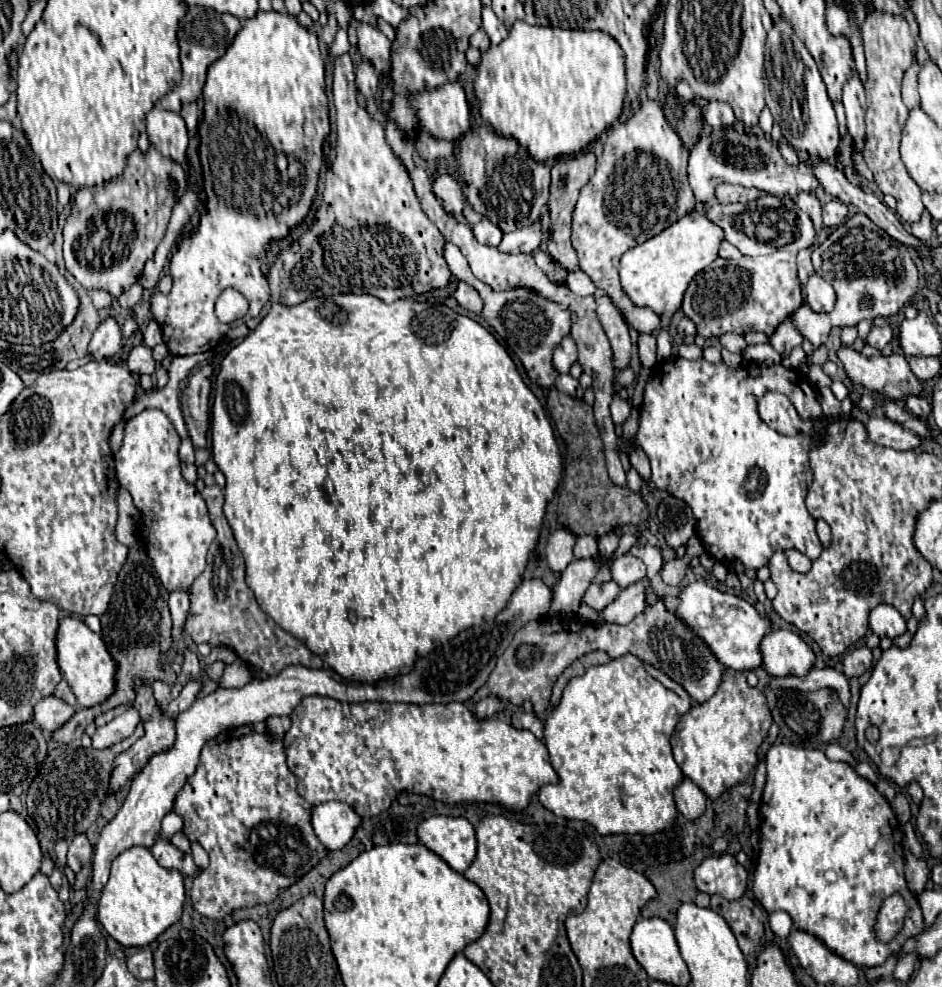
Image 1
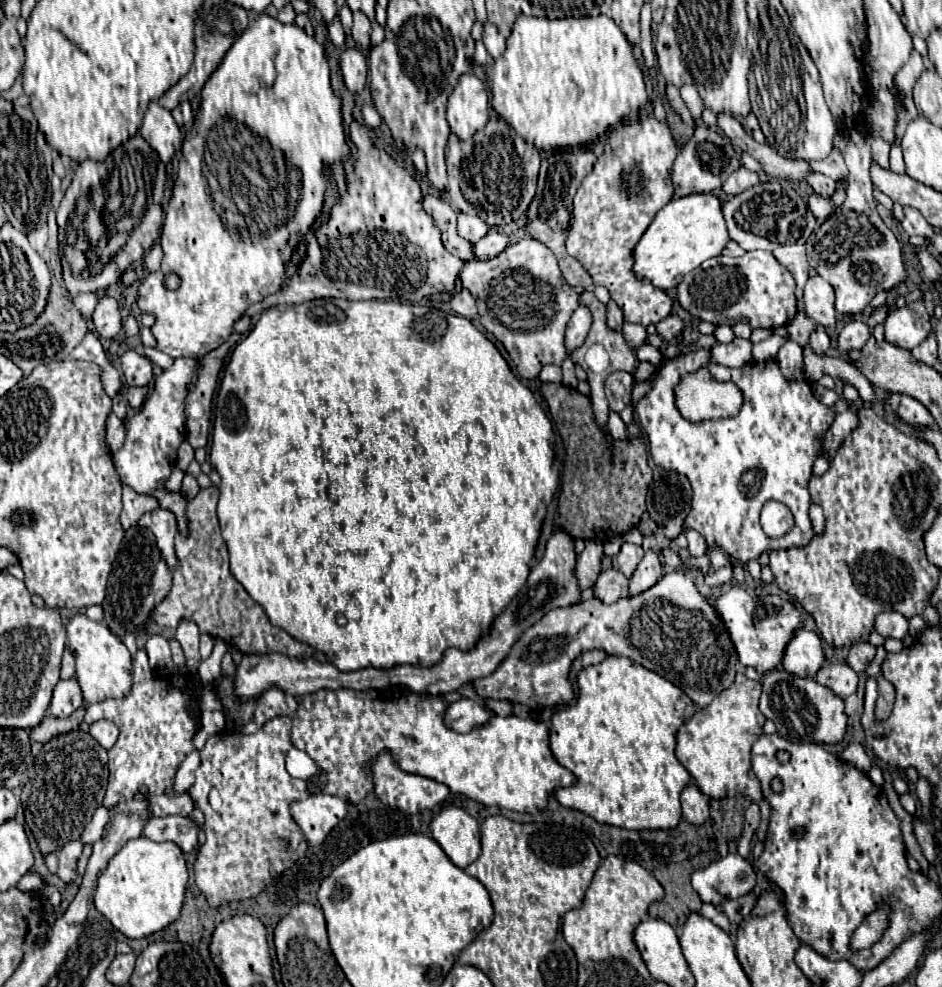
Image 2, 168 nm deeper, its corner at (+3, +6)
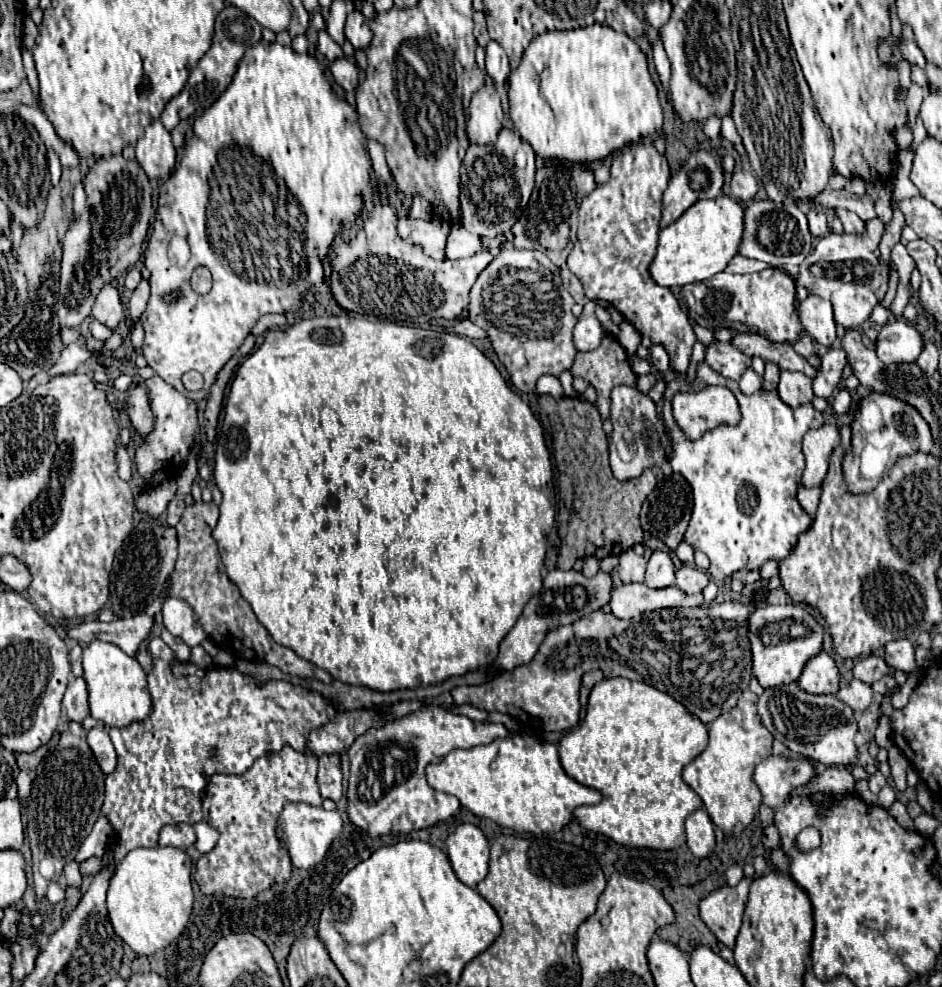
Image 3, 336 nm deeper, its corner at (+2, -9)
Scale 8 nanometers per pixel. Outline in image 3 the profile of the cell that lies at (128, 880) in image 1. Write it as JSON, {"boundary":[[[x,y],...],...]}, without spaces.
{"boundary":[[[174,846],[134,848],[116,866],[108,888],[108,916],[114,932],[136,952],[150,956],[172,944],[192,914],[192,858]]]}

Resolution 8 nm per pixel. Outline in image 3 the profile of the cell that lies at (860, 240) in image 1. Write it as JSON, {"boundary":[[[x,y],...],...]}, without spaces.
{"boundary":[[[878,218],[866,222],[862,236],[840,236],[832,232],[826,238],[820,238],[810,256],[800,264],[796,282],[802,284],[810,294],[830,294],[836,324],[842,324],[846,330],[860,328],[888,290],[888,264],[882,262],[878,250],[882,232],[884,224]]]}

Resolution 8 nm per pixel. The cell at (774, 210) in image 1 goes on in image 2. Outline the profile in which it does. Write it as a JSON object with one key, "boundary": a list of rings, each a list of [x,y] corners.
{"boundary":[[[779,181],[759,183],[753,189],[747,189],[745,193],[729,197],[723,203],[721,211],[727,221],[729,237],[735,243],[739,243],[745,251],[753,251],[753,249],[773,251],[785,243],[797,243],[799,239],[803,239],[805,243],[805,235],[809,239],[809,235],[815,229],[815,217],[809,211],[807,203],[799,195],[797,195],[797,201],[791,195],[785,195]]]}

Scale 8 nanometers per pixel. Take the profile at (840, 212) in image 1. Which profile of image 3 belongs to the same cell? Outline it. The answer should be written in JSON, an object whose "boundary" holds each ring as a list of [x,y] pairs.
{"boundary":[[[816,208],[808,210],[808,224],[810,224],[810,232],[812,236],[826,236],[828,234],[828,222],[826,216],[822,212],[818,212]]]}

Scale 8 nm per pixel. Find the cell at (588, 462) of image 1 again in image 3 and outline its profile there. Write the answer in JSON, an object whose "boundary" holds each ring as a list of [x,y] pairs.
{"boundary":[[[540,396],[538,404],[540,418],[548,426],[552,438],[558,468],[558,534],[562,540],[558,568],[570,570],[574,560],[586,556],[618,556],[634,544],[640,544],[644,532],[638,514],[642,502],[656,486],[652,470],[626,482],[614,480],[608,466],[608,436],[602,430],[602,418],[596,404],[576,396]]]}

